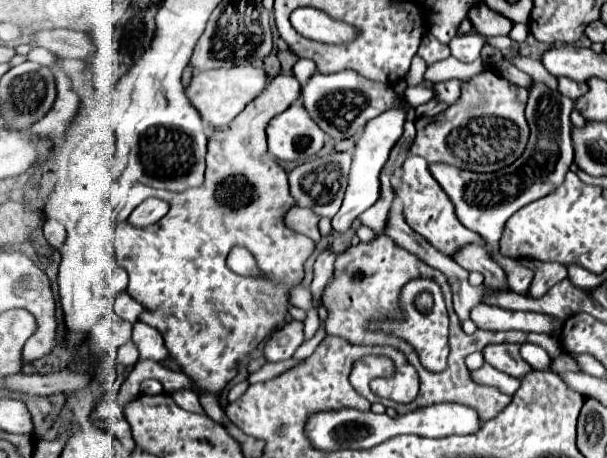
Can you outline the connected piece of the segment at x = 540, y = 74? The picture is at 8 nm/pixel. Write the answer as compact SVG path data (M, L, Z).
M517 51L515 57L509 59L509 61L511 61L517 69L529 73L529 75L533 77L535 83L543 83L543 85L547 85L547 87L551 87L551 89L557 87L557 79L555 79L555 77L553 77L553 75L551 75L543 65L541 65L541 61L531 59L531 57L523 57L521 51Z

